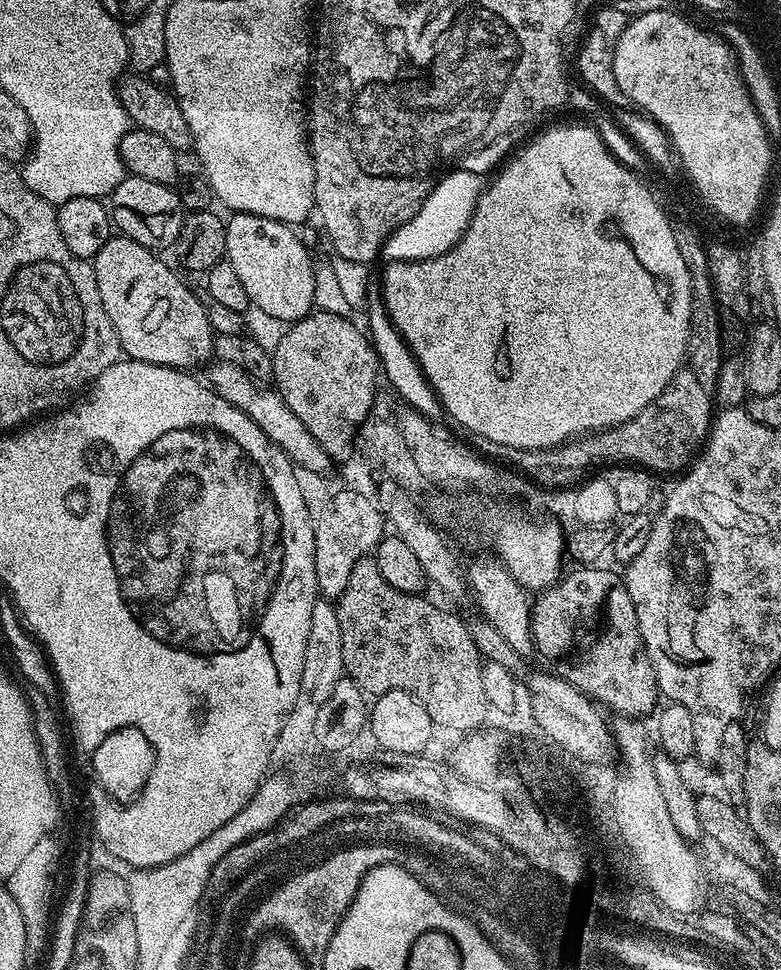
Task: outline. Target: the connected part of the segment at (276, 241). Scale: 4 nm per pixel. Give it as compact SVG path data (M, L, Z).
M232 212L227 217L226 250L224 255L234 266L242 287L246 289L249 305L265 312L272 320L295 322L314 308L314 260L308 257L304 244L289 225L262 218L249 212Z

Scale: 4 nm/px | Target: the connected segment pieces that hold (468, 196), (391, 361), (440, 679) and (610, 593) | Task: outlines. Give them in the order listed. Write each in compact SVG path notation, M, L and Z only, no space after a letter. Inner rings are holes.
M458 170L442 179L417 214L389 233L382 246L383 257L387 257L386 260L390 262L427 260L452 248L468 228L469 219L483 189L484 181L470 170Z
M369 273L367 278L367 311L369 316L369 339L375 346L376 354L380 357L381 371L384 378L390 382L391 386L400 394L403 403L406 403L409 407L415 409L416 412L420 412L422 415L431 420L438 419L437 417L443 415L443 404L436 396L436 392L433 390L431 384L424 376L424 372L420 368L420 364L416 360L416 356L413 355L408 348L408 344L400 336L400 332L393 326L392 320L388 316L387 308L383 301L383 283L381 277L377 273Z
M360 559L350 573L345 592L335 601L342 634L344 671L369 697L375 698L390 690L406 690L406 694L422 702L437 729L450 728L466 734L485 723L488 710L482 686L482 657L475 648L469 625L424 598L420 594L394 590L394 586L382 578L375 559Z
M580 566L575 570L577 572L572 572L569 574L561 575L560 579L556 581L555 584L550 588L543 589L539 593L540 596L535 598L534 603L531 605L531 615L532 615L532 638L535 644L535 651L537 653L544 655L550 663L553 664L555 675L573 684L574 687L579 689L594 701L597 705L608 707L610 711L616 712L617 717L620 718L642 718L648 711L651 713L653 709L657 707L656 700L661 699L660 687L656 684L656 675L654 674L654 666L650 662L648 657L648 651L644 648L644 643L642 642L642 634L638 630L638 614L634 610L634 602L630 598L628 593L628 586L624 582L623 575L618 571L611 572L608 568L600 568L604 566Z

